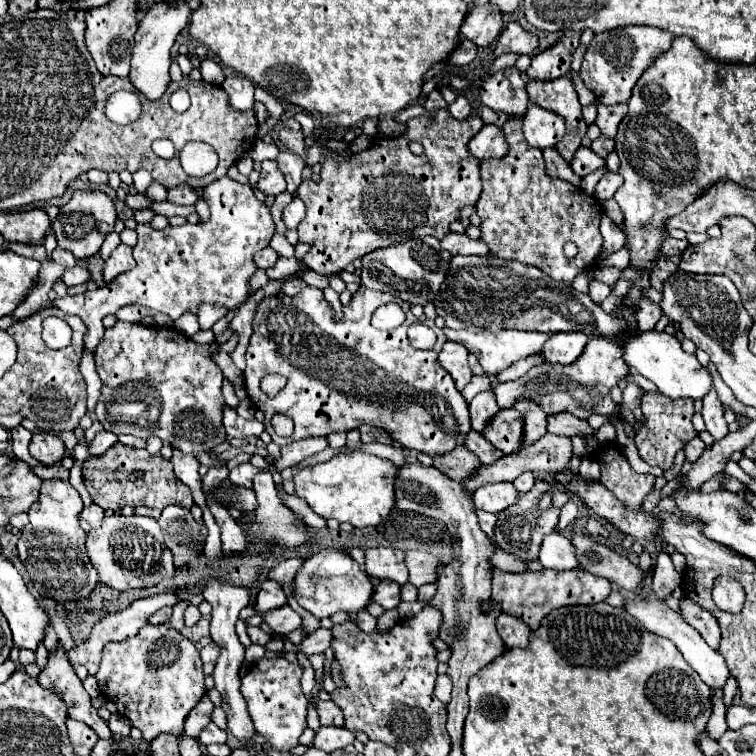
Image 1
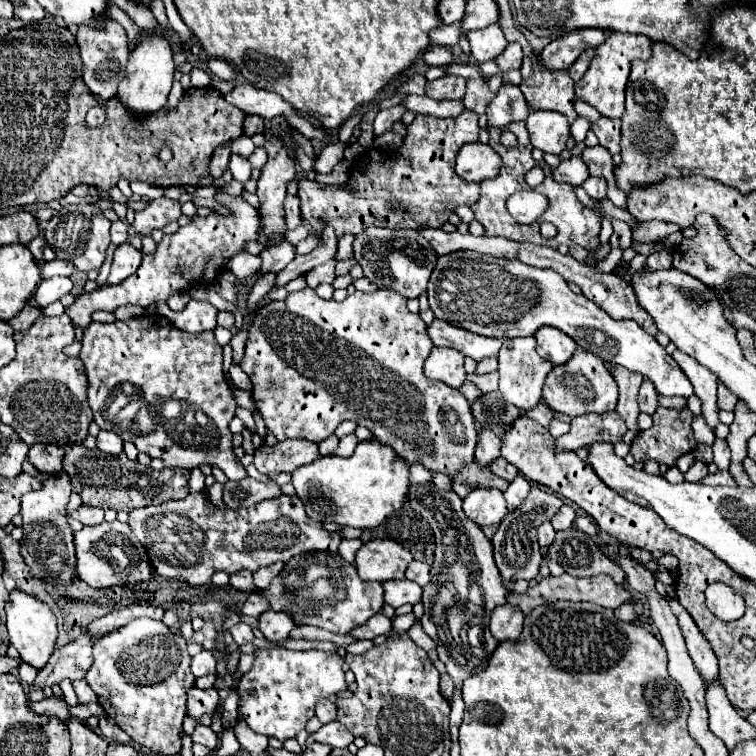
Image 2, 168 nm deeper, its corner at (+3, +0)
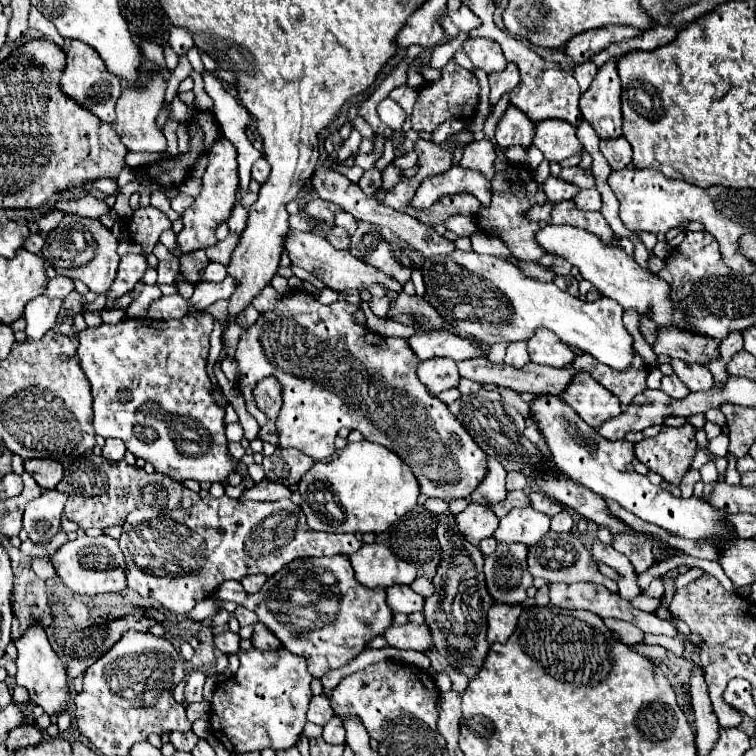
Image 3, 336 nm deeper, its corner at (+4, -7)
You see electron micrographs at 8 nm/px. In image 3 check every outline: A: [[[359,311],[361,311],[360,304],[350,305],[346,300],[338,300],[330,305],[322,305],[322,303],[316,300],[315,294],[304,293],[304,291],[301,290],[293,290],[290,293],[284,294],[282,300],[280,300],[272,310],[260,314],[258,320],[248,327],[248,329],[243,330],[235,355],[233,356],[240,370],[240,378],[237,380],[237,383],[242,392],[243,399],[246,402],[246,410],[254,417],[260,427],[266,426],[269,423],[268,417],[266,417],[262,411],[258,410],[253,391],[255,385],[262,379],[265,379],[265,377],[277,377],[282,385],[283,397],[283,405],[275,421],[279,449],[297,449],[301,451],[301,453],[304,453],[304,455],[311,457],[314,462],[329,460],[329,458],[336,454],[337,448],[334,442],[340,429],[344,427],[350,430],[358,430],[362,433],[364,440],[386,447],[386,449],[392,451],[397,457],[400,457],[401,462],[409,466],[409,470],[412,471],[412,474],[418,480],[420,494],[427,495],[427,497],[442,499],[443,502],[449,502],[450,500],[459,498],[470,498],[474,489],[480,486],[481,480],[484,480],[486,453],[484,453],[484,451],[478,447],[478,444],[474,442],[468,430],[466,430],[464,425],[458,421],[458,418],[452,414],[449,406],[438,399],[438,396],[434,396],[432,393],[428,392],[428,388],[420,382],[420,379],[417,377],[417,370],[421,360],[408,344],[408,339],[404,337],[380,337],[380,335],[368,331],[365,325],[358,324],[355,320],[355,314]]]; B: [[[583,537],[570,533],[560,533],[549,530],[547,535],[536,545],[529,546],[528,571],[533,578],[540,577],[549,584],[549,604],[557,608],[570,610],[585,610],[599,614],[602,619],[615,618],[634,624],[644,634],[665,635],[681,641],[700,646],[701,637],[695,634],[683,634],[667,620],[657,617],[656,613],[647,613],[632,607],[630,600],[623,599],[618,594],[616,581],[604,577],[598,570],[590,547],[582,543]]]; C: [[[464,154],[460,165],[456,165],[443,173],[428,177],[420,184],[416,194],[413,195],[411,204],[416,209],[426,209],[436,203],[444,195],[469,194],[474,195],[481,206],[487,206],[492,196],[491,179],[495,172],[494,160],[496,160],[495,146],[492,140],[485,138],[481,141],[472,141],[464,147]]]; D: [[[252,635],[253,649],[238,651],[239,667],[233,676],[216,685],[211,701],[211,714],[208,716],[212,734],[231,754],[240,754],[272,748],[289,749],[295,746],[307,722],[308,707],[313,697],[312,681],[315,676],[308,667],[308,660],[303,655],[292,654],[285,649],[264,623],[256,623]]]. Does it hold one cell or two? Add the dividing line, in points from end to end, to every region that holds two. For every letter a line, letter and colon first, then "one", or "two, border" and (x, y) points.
A: one
B: two, border (549, 584), (554, 582), (590, 581), (604, 585), (617, 594)
C: two, border (460, 165), (479, 170), (490, 180)
D: two, border (282, 647), (276, 650), (254, 648)

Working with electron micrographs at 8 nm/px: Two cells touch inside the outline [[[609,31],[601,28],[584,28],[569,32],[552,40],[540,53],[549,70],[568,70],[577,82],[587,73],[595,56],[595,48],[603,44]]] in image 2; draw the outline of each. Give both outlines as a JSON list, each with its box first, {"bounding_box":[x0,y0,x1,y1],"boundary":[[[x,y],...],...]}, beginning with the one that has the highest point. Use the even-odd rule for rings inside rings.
[{"bounding_box":[540,28,609,70],"boundary":[[[584,28],[569,32],[552,40],[540,53],[544,66],[549,70],[568,70],[586,48],[603,44],[609,31],[601,28]]]},{"bounding_box":[568,48,595,82],"boundary":[[[586,48],[586,50],[584,50],[583,53],[577,57],[575,63],[573,63],[573,65],[571,65],[568,69],[573,81],[577,82],[583,78],[584,74],[587,73],[594,56],[595,49]]]}]

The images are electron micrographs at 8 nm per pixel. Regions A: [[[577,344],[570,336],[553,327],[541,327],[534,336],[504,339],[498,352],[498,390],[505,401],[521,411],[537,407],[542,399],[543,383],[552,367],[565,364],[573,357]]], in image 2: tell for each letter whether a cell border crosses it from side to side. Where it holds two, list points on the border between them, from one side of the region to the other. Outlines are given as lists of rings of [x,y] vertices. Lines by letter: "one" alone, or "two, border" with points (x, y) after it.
A: two, border (534, 336), (535, 350), (552, 366)

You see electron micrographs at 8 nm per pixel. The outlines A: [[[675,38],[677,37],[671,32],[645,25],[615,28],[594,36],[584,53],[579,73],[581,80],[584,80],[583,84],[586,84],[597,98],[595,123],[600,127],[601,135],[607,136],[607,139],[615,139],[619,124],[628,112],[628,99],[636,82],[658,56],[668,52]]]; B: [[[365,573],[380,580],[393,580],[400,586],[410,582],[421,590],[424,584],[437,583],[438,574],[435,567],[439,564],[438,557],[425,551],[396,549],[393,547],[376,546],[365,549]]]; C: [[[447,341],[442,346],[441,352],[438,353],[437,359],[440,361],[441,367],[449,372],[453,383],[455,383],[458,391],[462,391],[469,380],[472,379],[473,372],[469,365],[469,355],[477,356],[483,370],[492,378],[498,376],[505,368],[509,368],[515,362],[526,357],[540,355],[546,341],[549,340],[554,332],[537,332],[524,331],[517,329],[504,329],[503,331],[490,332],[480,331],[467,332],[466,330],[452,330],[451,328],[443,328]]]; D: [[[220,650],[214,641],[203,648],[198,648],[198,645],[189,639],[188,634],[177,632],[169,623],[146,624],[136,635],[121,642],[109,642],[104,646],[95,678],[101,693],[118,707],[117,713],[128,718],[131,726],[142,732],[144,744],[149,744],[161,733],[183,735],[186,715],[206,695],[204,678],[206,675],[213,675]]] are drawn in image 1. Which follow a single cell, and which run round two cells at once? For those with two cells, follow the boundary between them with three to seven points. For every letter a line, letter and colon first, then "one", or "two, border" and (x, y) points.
A: two, border (597, 103), (612, 104), (626, 103)
B: two, border (405, 551), (404, 562), (408, 570), (409, 581)
C: two, border (447, 340), (451, 339), (461, 343), (470, 354)
D: two, border (199, 648), (198, 653), (205, 675)

